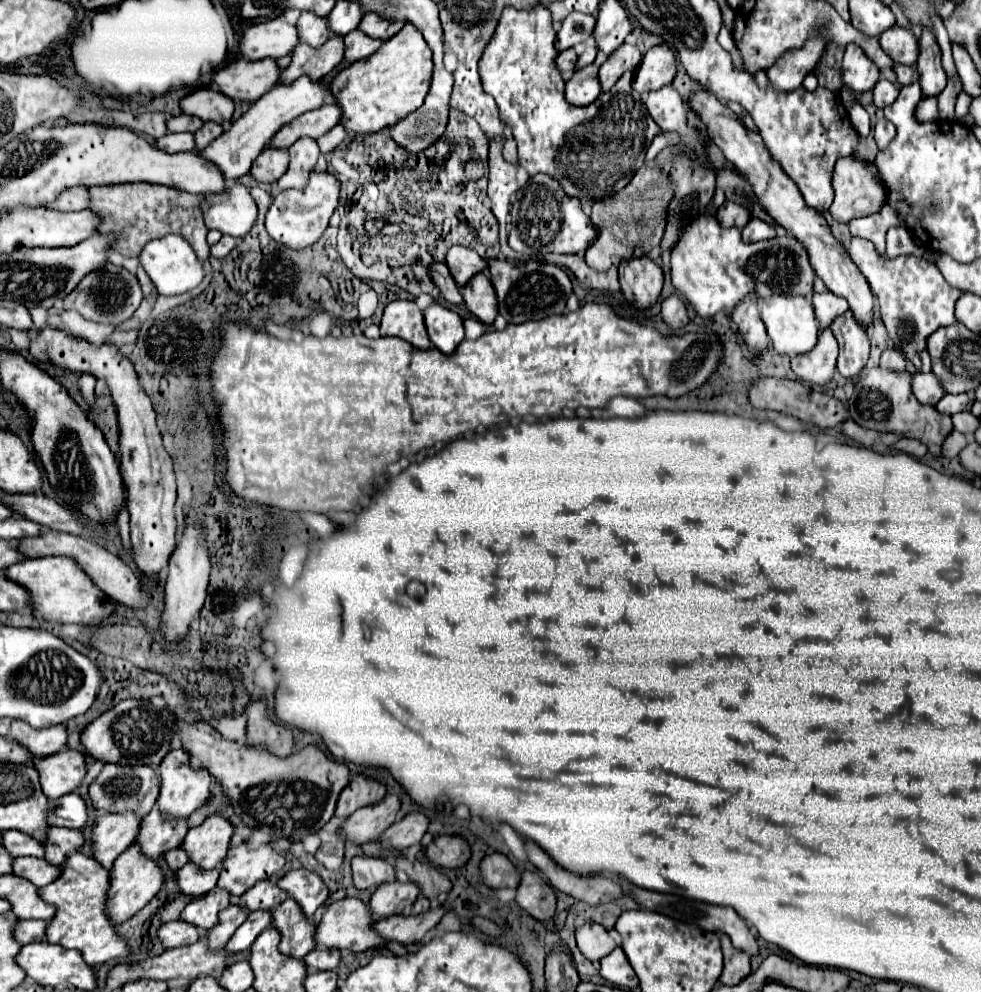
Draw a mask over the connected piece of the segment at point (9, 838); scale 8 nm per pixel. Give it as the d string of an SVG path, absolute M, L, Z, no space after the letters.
M6 830L6 834L2 836L2 844L14 858L18 856L44 858L44 844L36 842L36 838L32 838L30 834L22 834L20 830Z

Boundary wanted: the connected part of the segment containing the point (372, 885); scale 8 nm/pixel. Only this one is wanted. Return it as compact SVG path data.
M356 856L352 858L352 874L354 874L354 886L358 890L376 890L384 882L394 882L394 866L386 862L384 858L372 858L372 856Z

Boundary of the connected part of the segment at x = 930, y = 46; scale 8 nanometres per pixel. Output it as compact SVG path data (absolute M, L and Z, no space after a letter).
M922 30L920 36L920 56L918 56L918 70L920 70L920 86L924 96L938 96L946 86L946 72L942 68L942 54L936 38L930 30Z

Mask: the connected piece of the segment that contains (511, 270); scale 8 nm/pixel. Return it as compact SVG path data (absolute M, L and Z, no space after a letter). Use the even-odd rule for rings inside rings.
M504 260L488 262L490 282L498 296L498 312L506 318L508 324L522 324L528 320L540 320L550 314L562 314L566 310L566 300L572 292L572 284L568 274L556 266L546 262L528 262L524 266L512 266Z

